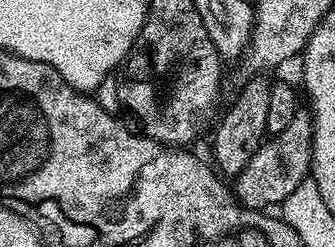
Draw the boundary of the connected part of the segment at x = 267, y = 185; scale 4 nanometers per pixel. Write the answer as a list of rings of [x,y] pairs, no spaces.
[[[296,109],[291,123],[282,132],[270,135],[240,174],[234,175],[233,193],[239,203],[251,210],[266,211],[267,206],[278,207],[295,191],[297,184],[311,173],[313,124],[306,109]]]

